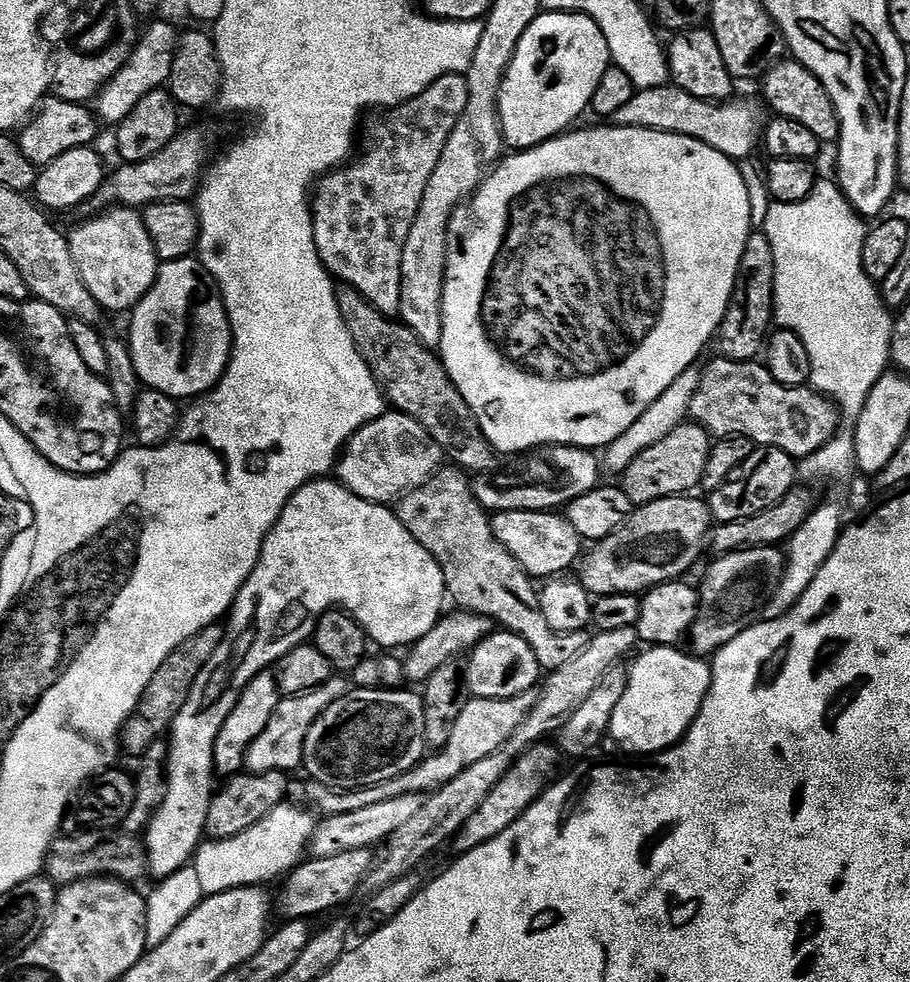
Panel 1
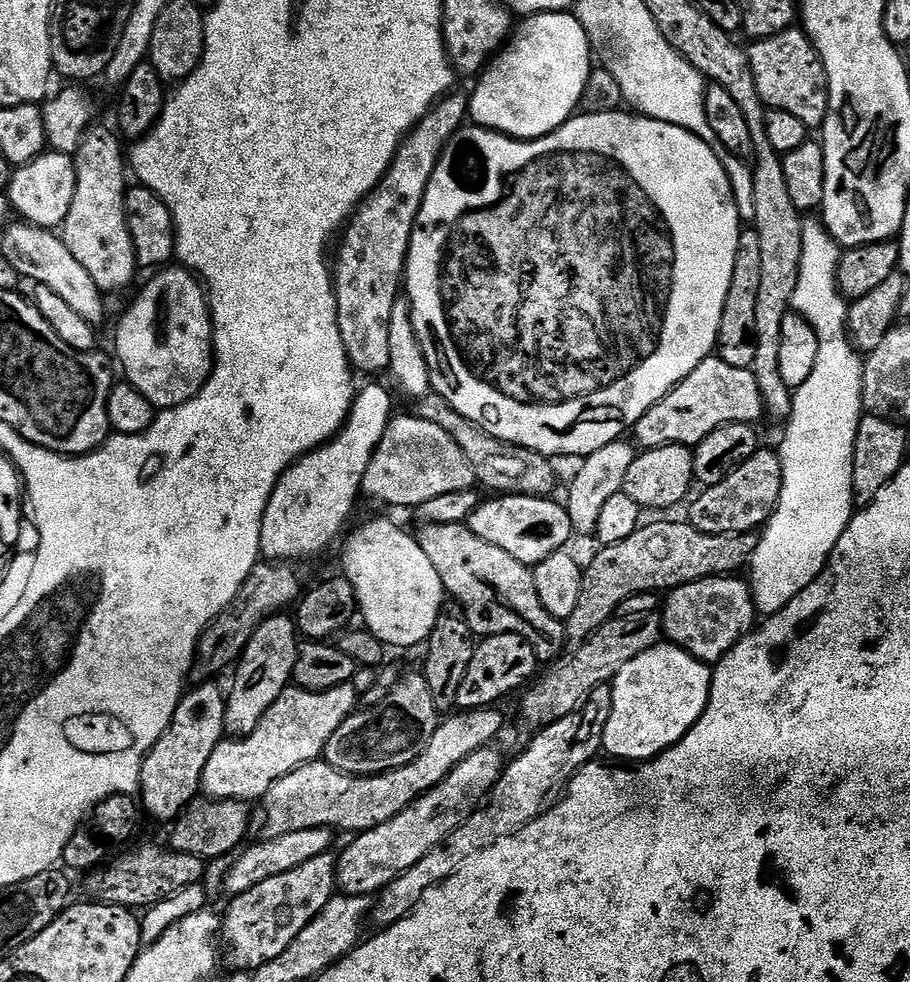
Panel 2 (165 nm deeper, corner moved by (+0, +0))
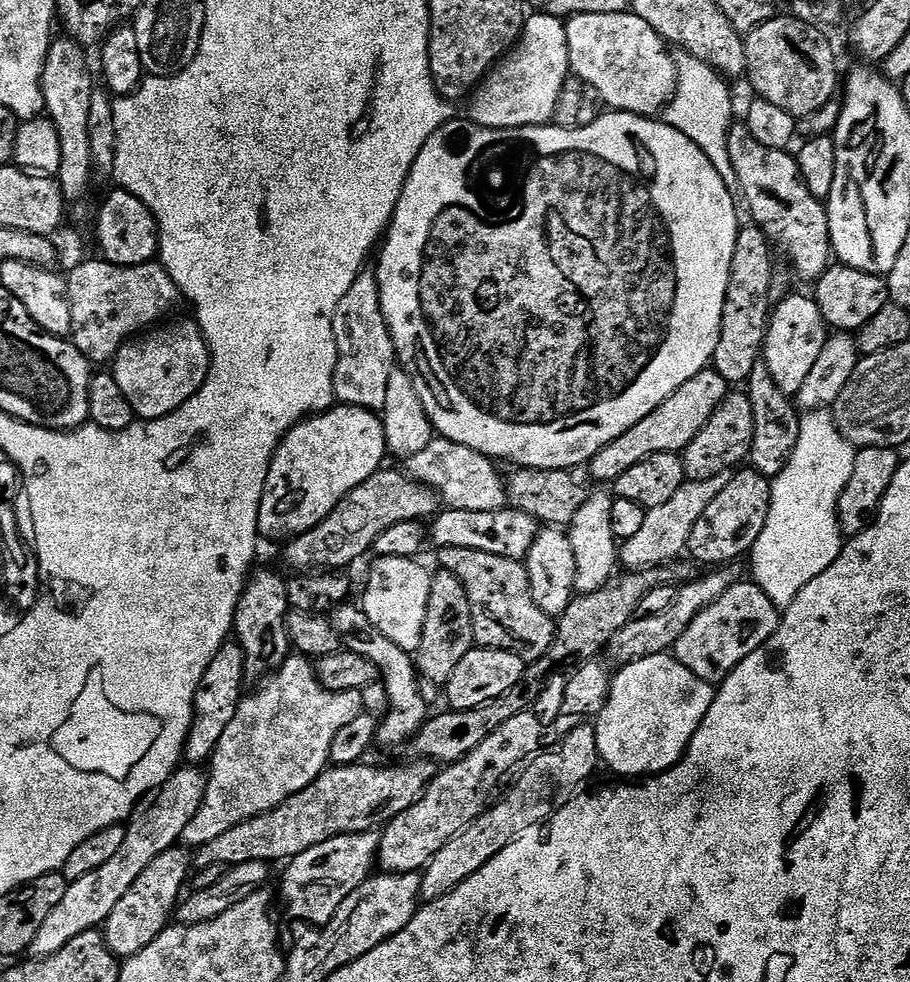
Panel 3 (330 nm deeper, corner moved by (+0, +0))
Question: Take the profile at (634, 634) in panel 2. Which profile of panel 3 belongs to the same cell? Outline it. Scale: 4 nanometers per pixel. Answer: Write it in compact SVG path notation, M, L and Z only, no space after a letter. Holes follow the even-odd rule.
M720 566L715 570L705 572L708 573L704 577L701 575L699 578L693 579L677 591L674 602L670 604L670 610L666 610L662 614L640 616L631 620L626 626L622 626L622 630L618 630L612 635L606 652L607 655L612 655L616 666L633 664L635 660L641 660L654 654L671 653L676 647L678 638L682 638L686 626L690 626L690 622L694 622L694 618L698 618L698 614L702 614L702 610L706 610L706 606L718 602L718 598L722 598L722 594L726 594L726 590L730 590L730 586L734 586L741 579L736 566Z

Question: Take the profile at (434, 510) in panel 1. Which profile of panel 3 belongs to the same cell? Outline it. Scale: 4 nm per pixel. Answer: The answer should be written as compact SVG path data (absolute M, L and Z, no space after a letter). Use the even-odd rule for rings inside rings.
M442 548L438 555L439 567L457 576L466 590L476 623L476 644L479 647L516 652L528 662L548 652L556 636L556 626L553 617L546 615L534 602L528 570L521 561L498 558L498 554L486 554L482 550L461 548Z

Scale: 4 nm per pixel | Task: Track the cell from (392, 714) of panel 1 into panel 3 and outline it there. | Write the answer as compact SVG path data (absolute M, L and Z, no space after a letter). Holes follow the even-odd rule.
M345 602L333 608L330 619L334 630L338 630L341 645L347 651L357 652L374 662L380 670L380 680L386 686L388 710L384 713L376 729L376 744L384 748L400 748L407 745L420 733L420 728L430 719L429 701L424 699L422 677L416 667L413 653L402 650L364 613L359 603Z

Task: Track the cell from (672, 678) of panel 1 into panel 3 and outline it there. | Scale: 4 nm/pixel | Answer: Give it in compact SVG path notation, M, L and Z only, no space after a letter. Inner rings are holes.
M654 654L623 665L612 676L608 701L595 721L600 759L620 778L643 778L673 768L702 726L716 688L686 670L672 654Z

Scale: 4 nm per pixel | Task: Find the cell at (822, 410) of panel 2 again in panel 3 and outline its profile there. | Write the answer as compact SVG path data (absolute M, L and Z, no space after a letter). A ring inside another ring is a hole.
M808 410L801 415L798 446L794 446L794 454L790 454L788 465L771 481L772 501L766 526L750 553L750 560L753 560L751 579L774 602L776 608L783 610L792 605L796 595L840 557L842 533L836 507L846 482L850 482L854 474L857 451L856 445L840 432L831 411Z

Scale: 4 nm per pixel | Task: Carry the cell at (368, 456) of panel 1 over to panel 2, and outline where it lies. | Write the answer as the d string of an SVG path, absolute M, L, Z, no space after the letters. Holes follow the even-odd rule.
M396 414L370 458L362 492L365 497L373 496L384 504L415 510L422 502L430 502L430 498L466 492L476 483L474 466L466 462L466 454L462 454L458 442L442 426L434 426L434 422L426 422L415 414Z

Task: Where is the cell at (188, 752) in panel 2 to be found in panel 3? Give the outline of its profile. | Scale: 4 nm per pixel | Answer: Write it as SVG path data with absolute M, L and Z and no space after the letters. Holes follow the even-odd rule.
M226 642L220 647L218 654L214 654L214 662L210 662L196 691L192 725L188 731L188 742L184 746L184 756L192 759L189 761L193 765L200 766L211 761L216 753L218 742L222 742L222 733L226 731L226 726L230 726L230 721L234 719L234 714L246 692L244 689L245 666L246 658L239 642Z

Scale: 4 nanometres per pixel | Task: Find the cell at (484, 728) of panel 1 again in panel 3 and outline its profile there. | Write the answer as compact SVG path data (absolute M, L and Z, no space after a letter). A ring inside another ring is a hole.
M416 758L411 762L413 764L404 764L401 768L375 768L374 765L368 764L369 762L329 766L321 776L314 778L314 782L310 782L310 786L286 798L286 802L282 802L274 810L258 814L246 822L238 822L238 826L230 826L226 834L218 834L214 842L206 842L202 847L195 849L195 867L201 869L222 864L233 868L242 862L273 862L272 860L287 862L293 856L302 854L335 836L373 831L377 826L387 824L398 814L410 810L410 806L414 806L414 802L423 798L428 787L432 785L432 780L438 771L437 761Z

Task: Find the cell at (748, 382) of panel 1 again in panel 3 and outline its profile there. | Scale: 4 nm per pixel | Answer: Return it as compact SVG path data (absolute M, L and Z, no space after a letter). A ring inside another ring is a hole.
M711 366L694 374L694 378L690 378L690 382L682 382L682 386L678 386L678 390L674 390L674 394L666 398L666 402L650 410L650 414L646 414L642 422L634 422L634 426L630 426L626 434L618 434L614 442L602 446L602 450L592 456L590 469L592 468L593 478L615 482L622 474L626 474L626 470L630 470L630 466L638 466L638 462L642 462L642 458L650 454L683 453L684 448L694 442L702 426L710 422L714 410L718 410L729 391L730 386L722 378L722 374L718 374Z

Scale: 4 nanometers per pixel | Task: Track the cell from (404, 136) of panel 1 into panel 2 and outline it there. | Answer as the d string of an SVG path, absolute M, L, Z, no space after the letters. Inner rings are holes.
M449 94L438 100L432 111L405 136L382 182L353 212L342 234L344 245L337 250L336 260L334 256L338 330L346 346L348 362L357 373L380 372L388 368L390 314L402 292L408 243L416 229L416 215L445 146L470 116L469 97L456 95Z

